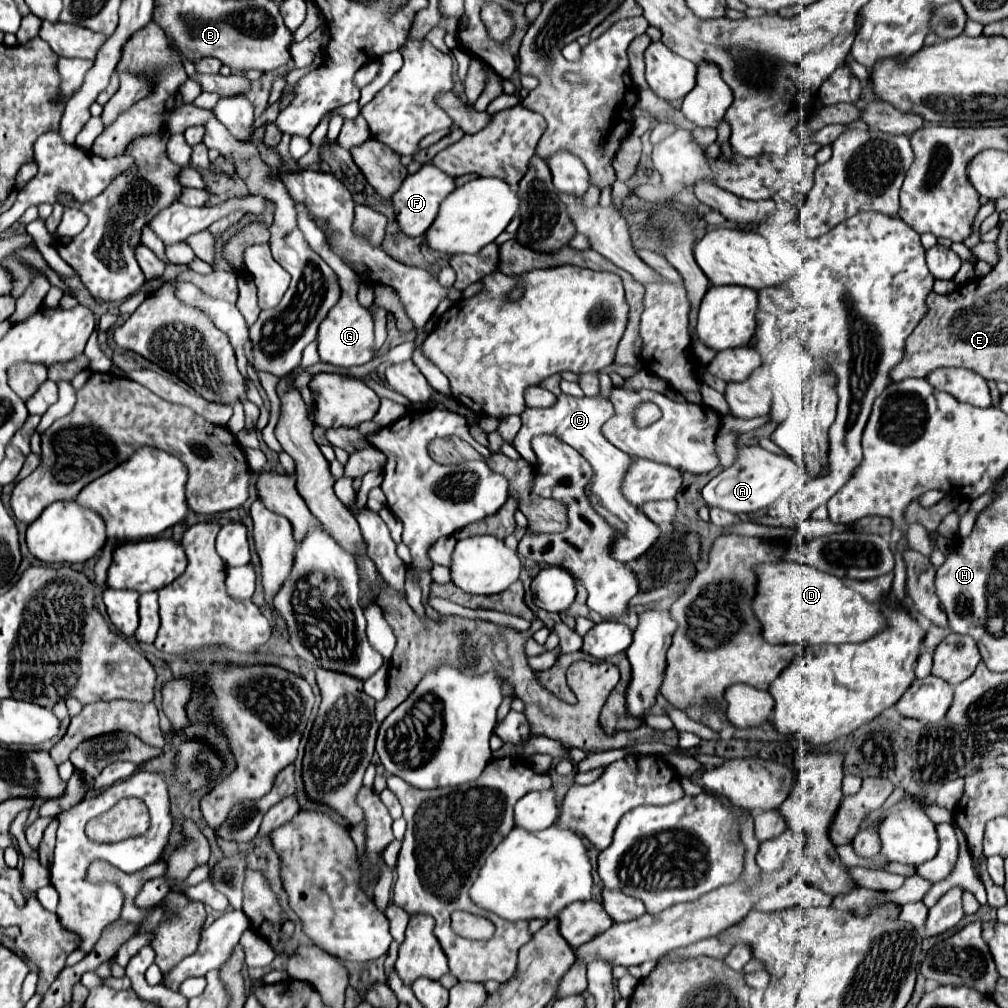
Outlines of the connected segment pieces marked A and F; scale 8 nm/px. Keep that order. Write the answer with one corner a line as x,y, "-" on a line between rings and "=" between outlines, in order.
745,445
737,449
735,463
703,487
703,499
709,507
719,507
737,515
753,513
773,505
801,475
801,467
791,457
765,451
759,445
=
433,163
423,165
417,173
407,175
403,185
399,187
399,191
393,195
393,207
395,207
395,215
399,221
399,227
405,233
411,233
411,237
419,237
423,235
435,221
439,205
443,203
443,199
455,191
455,177
447,175
445,171
441,171
439,167
435,167

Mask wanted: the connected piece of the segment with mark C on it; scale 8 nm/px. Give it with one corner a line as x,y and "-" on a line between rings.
561,395
557,399
557,403
551,409
525,409
521,413
521,429
517,433
517,437
513,439
513,447
519,451
519,455
529,461
531,465
535,465
535,453
531,449
531,437
539,435
539,433
553,433
559,435
559,439
563,439
567,445
571,445
573,449
577,449
591,465
593,465
593,481
591,487
587,487
587,493
591,497
591,503
595,505
595,509
607,519
607,523
611,523
617,529
617,537
611,545
611,555
617,561
629,563
639,559
659,537
659,529
655,523
651,523
639,509
627,505
625,497
621,497
621,481
623,481
623,473
627,471
627,465
631,461
631,457
619,449
615,449
615,445
611,445
603,435
601,435
601,425
613,415
613,405
611,399
607,395
595,395
595,397
569,397
569,395

